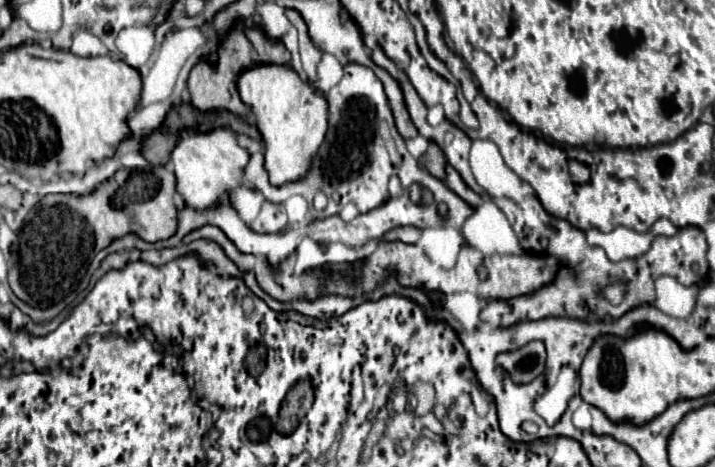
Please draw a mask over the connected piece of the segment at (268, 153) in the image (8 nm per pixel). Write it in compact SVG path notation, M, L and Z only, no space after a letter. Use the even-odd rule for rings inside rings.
M255 65L253 69L245 69L245 73L237 75L237 93L241 101L251 109L255 115L255 125L261 133L263 147L265 147L265 171L271 177L271 185L283 185L287 181L295 181L303 177L315 157L319 145L325 139L327 131L327 115L329 105L327 99L319 89L301 81L297 71L291 65Z

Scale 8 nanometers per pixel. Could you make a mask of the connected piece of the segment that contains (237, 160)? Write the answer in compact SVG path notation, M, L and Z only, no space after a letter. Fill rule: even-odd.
M213 129L213 133L185 133L185 137L177 141L177 149L171 153L177 191L189 207L199 211L213 207L217 201L229 201L227 193L241 185L241 173L247 161L249 155L237 145L231 129Z

